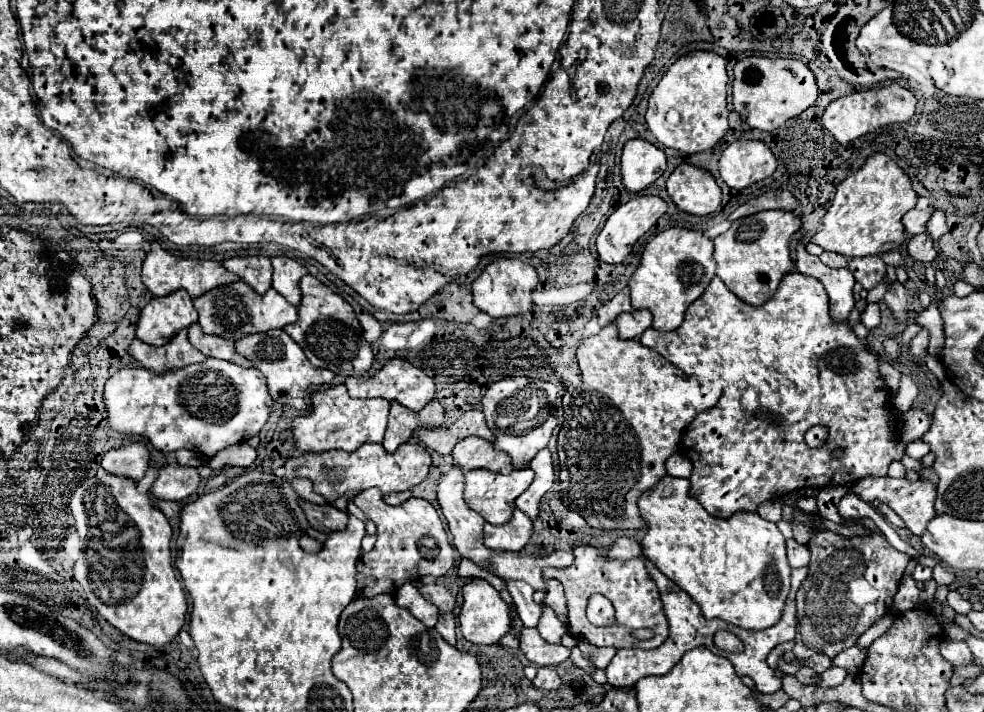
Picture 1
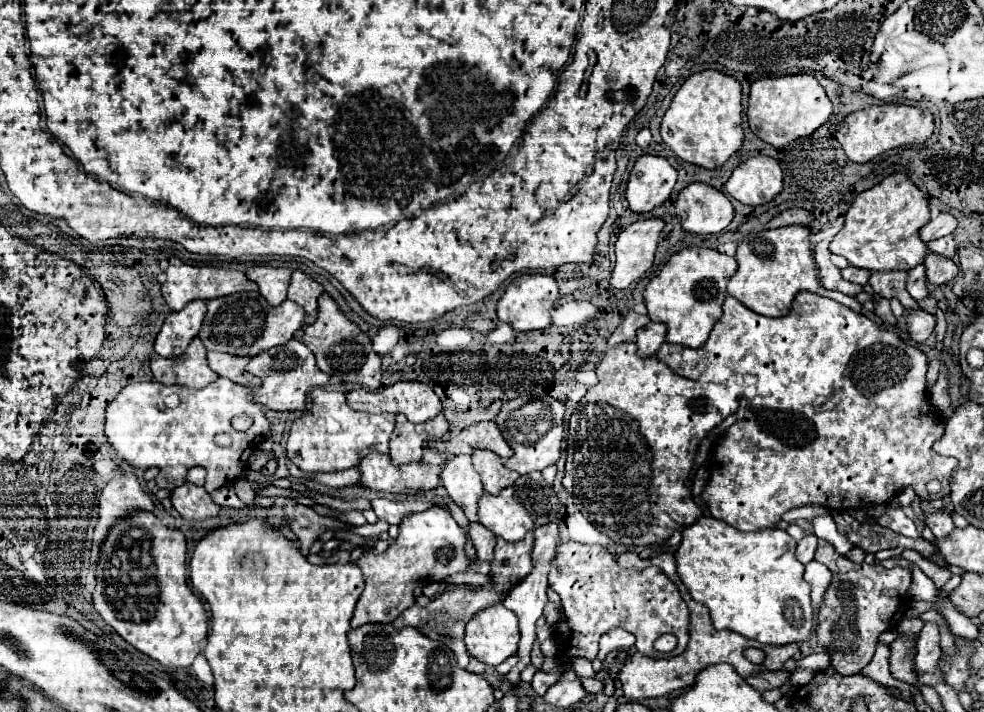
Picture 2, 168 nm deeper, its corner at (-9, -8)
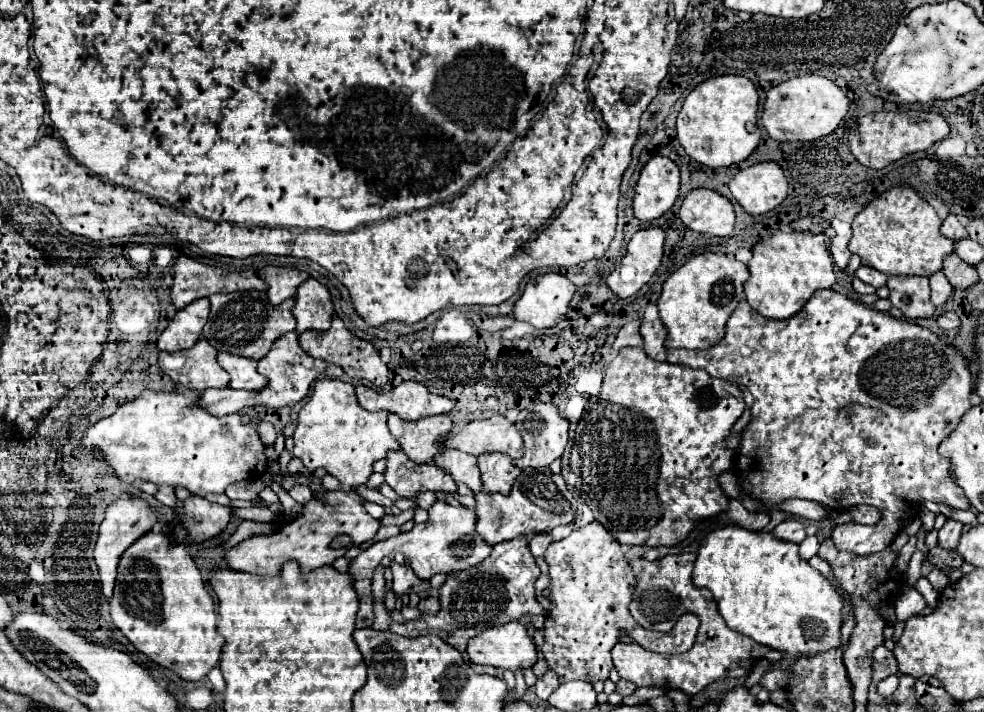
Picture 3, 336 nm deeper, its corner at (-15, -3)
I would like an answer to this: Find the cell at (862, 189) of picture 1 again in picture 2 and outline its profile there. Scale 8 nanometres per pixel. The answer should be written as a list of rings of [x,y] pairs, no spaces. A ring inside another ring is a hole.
[[[892,174],[884,178],[878,186],[862,192],[856,196],[852,208],[846,214],[844,228],[836,234],[836,238],[830,244],[832,254],[844,256],[852,266],[864,268],[870,272],[888,272],[888,270],[910,270],[916,264],[924,262],[924,256],[930,252],[926,242],[920,240],[920,228],[930,220],[930,210],[924,194],[910,182],[906,174]]]

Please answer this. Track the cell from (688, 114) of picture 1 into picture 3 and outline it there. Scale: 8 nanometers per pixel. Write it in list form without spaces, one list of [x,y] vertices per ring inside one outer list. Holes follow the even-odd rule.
[[[742,75],[708,77],[694,87],[682,103],[676,119],[678,141],[686,153],[708,167],[728,167],[746,159],[760,143],[760,131],[756,127],[758,93],[754,83]]]

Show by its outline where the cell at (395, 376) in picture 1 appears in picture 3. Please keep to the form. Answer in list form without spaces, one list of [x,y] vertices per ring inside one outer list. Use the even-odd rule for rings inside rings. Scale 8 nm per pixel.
[[[402,381],[398,387],[390,391],[378,391],[366,385],[356,385],[356,397],[364,409],[386,409],[390,413],[398,413],[404,421],[416,421],[428,415],[450,413],[454,409],[452,399],[430,393],[426,385],[418,381]]]

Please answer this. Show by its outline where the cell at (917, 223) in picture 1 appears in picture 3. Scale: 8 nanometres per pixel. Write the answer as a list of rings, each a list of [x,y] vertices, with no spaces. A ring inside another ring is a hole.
[[[948,215],[948,217],[944,219],[944,223],[942,223],[942,227],[940,227],[940,233],[942,233],[944,237],[952,239],[952,241],[968,237],[968,233],[966,233],[964,225],[960,223],[960,219],[958,219],[956,215]]]

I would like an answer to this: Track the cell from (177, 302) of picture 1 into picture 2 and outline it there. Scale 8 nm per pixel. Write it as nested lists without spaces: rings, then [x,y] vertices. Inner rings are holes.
[[[194,300],[186,304],[180,312],[168,314],[154,344],[156,354],[164,358],[182,356],[190,340],[198,334],[204,314],[206,314],[206,304],[202,300]]]

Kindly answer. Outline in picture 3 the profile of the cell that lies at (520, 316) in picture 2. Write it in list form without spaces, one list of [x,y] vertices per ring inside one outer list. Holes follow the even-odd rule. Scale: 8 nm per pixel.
[[[536,275],[526,283],[522,297],[516,301],[514,317],[538,329],[554,327],[564,319],[574,293],[576,287],[568,281],[566,275]]]

